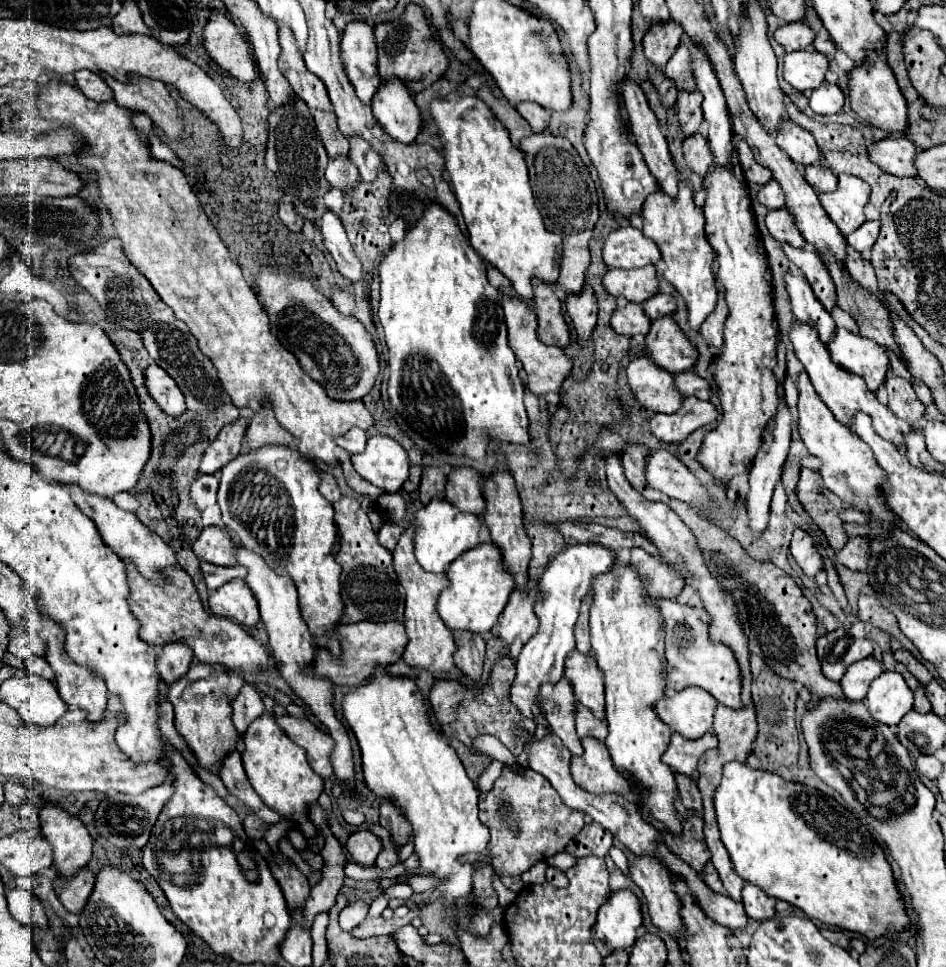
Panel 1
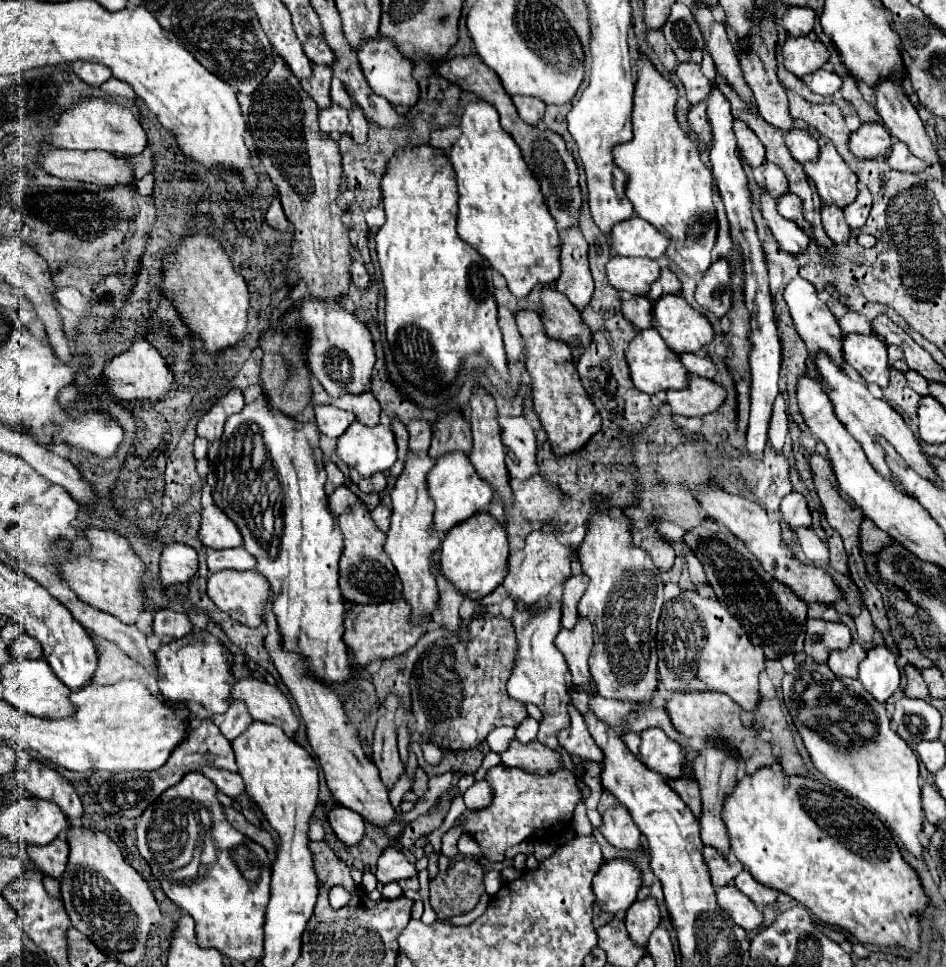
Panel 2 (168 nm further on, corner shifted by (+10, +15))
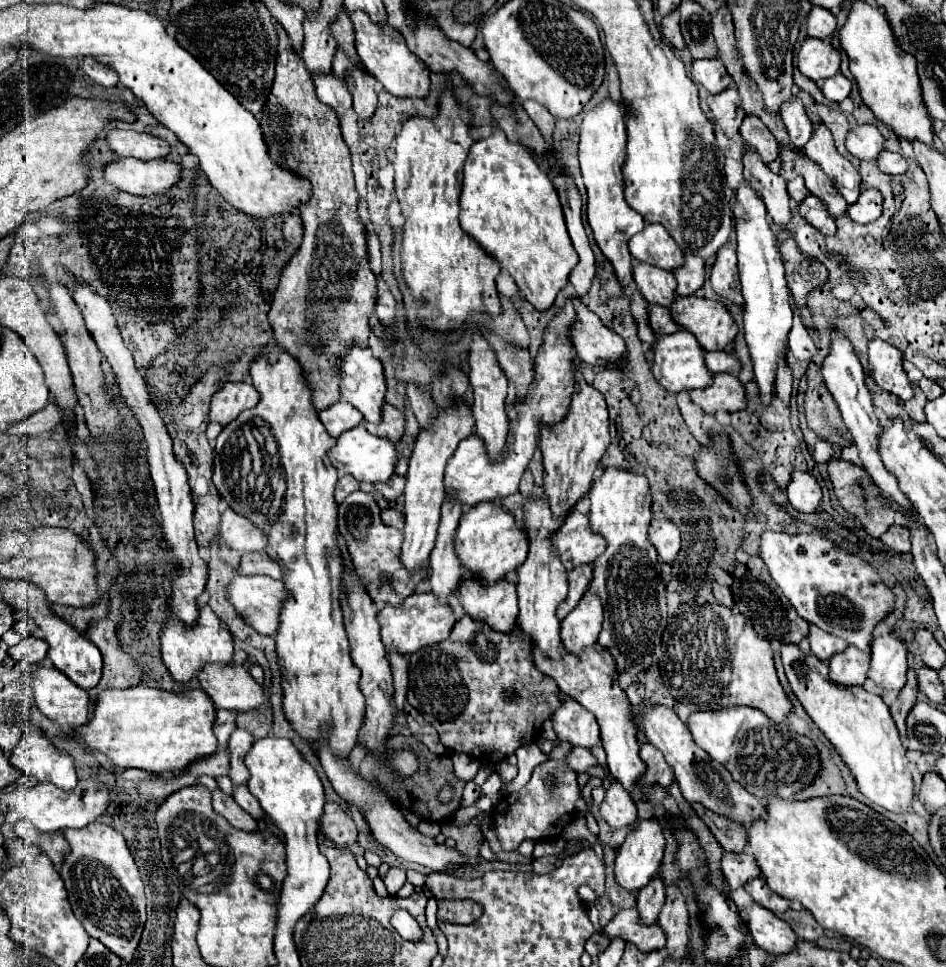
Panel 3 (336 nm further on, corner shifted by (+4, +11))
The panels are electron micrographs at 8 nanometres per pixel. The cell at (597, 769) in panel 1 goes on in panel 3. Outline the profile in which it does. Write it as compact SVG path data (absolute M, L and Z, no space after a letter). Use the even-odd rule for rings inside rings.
M564 698L560 708L552 714L552 724L558 738L570 742L572 746L592 748L600 744L596 718L592 716L592 712L582 708L582 704L576 704L576 700Z

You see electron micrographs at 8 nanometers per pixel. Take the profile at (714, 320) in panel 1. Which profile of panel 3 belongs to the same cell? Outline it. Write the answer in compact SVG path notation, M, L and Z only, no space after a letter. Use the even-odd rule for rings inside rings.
M726 242L724 248L720 248L716 256L716 264L710 272L712 288L722 296L728 298L736 304L742 304L742 292L740 292L740 278L738 278L738 268L736 268L736 244Z

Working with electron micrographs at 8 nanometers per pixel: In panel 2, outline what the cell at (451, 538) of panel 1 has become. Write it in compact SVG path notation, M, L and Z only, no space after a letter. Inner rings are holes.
M454 452L450 456L440 458L434 468L428 472L428 492L430 498L434 500L436 508L434 508L434 524L432 524L432 532L436 534L448 534L456 524L472 518L474 514L480 514L482 510L488 508L488 504L492 502L492 490L490 486L478 478L474 466L470 464L468 456L464 456L462 452Z

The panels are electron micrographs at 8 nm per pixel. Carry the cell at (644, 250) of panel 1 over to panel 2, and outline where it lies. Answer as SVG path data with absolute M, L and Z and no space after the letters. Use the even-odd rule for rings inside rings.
M638 216L618 222L610 232L610 248L616 256L644 256L658 260L664 256L666 246L666 236Z

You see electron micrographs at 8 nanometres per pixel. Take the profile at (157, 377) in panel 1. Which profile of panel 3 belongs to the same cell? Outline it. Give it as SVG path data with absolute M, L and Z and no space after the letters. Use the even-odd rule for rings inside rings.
M50 402L44 410L28 416L26 420L12 424L6 428L6 434L12 436L38 436L42 432L50 432L56 424L62 422L62 412L56 408L54 402Z

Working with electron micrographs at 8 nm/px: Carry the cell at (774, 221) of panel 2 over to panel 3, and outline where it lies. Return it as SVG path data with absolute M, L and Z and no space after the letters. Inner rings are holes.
M746 144L742 152L742 162L744 162L744 178L752 184L752 190L756 190L756 194L762 196L774 224L786 228L790 222L790 196L786 190L786 180L774 174L768 168L768 164L760 160L758 152L748 148Z

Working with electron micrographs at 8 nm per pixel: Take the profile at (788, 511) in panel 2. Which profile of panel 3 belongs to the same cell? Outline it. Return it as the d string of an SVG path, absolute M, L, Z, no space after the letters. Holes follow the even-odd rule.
M794 470L792 472L792 480L786 488L786 494L788 494L788 500L790 504L800 510L800 512L814 512L820 504L820 498L822 498L822 488L820 484L816 482L816 478L808 472L800 472L800 470Z

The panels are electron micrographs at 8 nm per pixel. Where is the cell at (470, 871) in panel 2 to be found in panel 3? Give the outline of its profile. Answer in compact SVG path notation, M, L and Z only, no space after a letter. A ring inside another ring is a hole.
M442 900L438 904L438 920L450 920L456 924L470 924L480 918L480 906L472 900Z

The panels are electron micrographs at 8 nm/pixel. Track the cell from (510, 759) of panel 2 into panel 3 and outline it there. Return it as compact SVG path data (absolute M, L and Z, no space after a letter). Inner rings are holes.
M574 748L568 758L566 758L566 764L574 770L574 772L586 772L590 776L596 776L596 778L606 778L608 772L598 766L598 760L592 756L592 752L588 748Z

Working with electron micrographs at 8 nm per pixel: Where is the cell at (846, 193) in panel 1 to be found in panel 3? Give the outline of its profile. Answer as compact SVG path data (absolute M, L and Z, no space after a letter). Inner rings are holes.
M818 124L818 128L812 132L812 140L804 146L804 152L822 166L822 170L828 174L828 178L834 182L840 196L854 204L860 196L860 174L858 170L836 150L830 130L824 124Z

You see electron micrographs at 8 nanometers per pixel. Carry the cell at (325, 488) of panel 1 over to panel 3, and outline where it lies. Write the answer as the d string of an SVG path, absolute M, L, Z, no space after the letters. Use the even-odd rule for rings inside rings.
M340 476L338 484L336 484L336 502L342 504L344 498L352 492L360 490L360 482L358 480L352 480L352 476Z

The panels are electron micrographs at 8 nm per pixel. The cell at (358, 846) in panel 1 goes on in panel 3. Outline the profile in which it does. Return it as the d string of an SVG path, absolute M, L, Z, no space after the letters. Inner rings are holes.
M336 802L324 804L324 812L320 816L320 832L336 846L348 846L358 840L358 830L354 820Z

